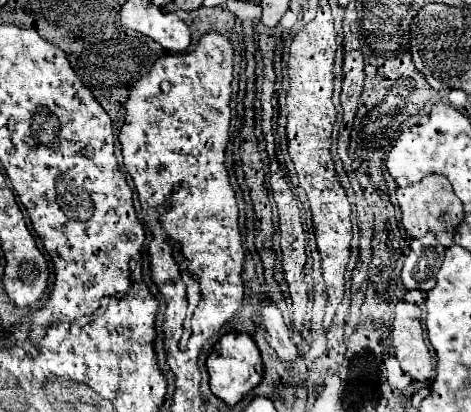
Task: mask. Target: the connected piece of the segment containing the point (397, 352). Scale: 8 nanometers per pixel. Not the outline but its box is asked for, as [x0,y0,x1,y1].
[391,302,434,382]

